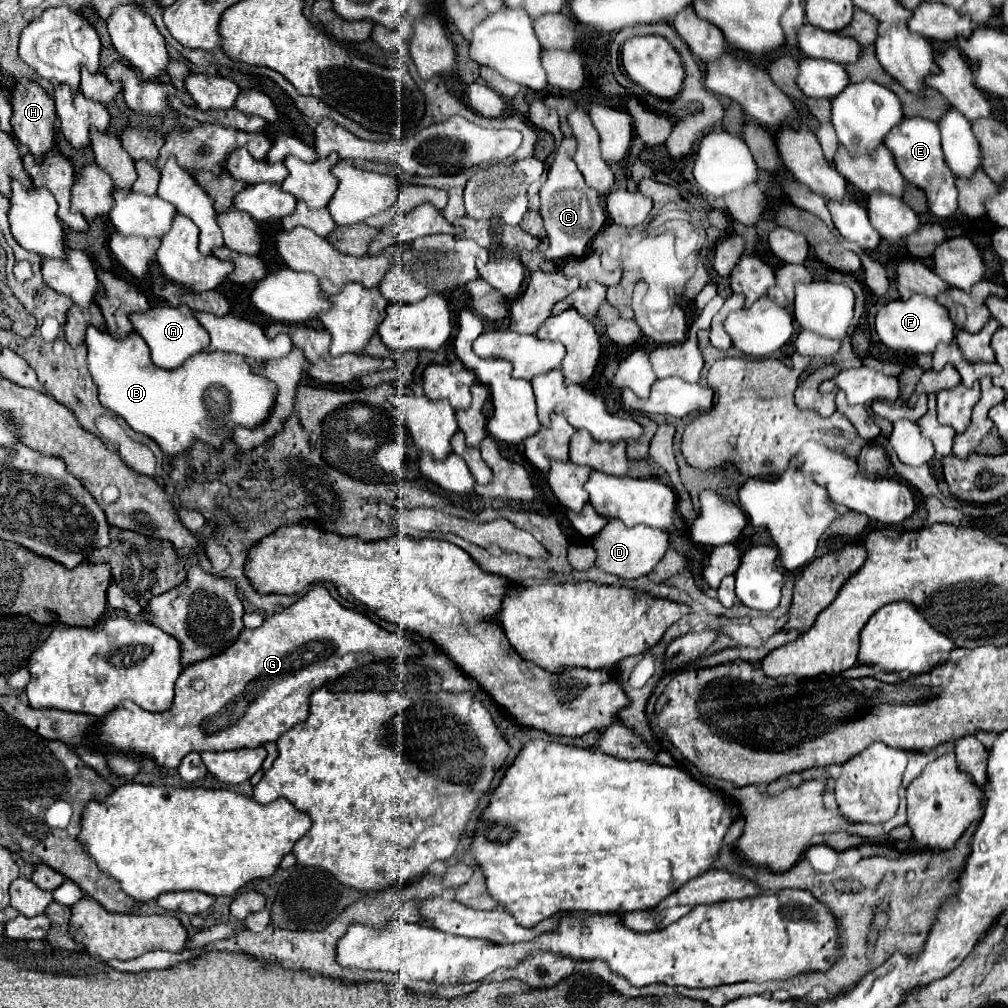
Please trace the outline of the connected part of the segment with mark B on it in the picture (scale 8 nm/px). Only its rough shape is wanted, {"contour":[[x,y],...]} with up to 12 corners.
{"contour":[[137,333],[85,343],[99,403],[167,457],[221,451],[277,389],[255,361],[153,365]]}

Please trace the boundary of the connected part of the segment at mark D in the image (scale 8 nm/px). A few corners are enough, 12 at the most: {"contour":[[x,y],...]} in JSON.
{"contour":[[613,519],[593,539],[597,567],[649,575],[669,533]]}

